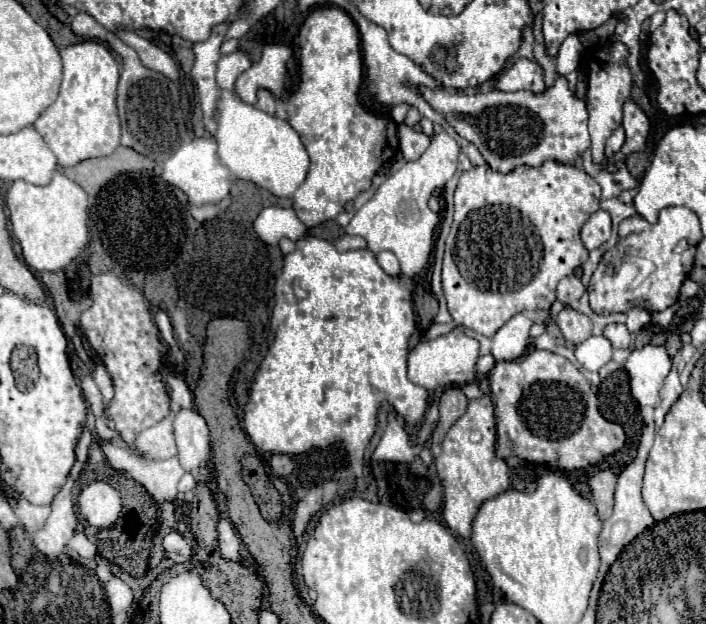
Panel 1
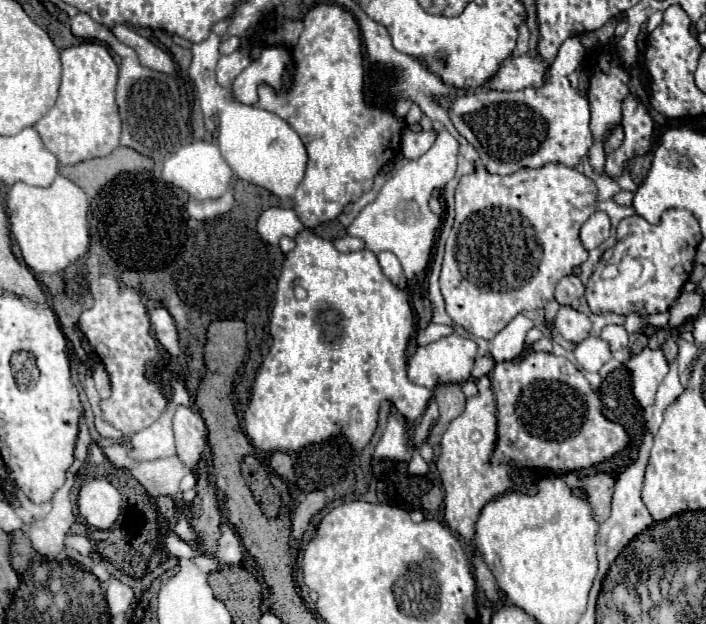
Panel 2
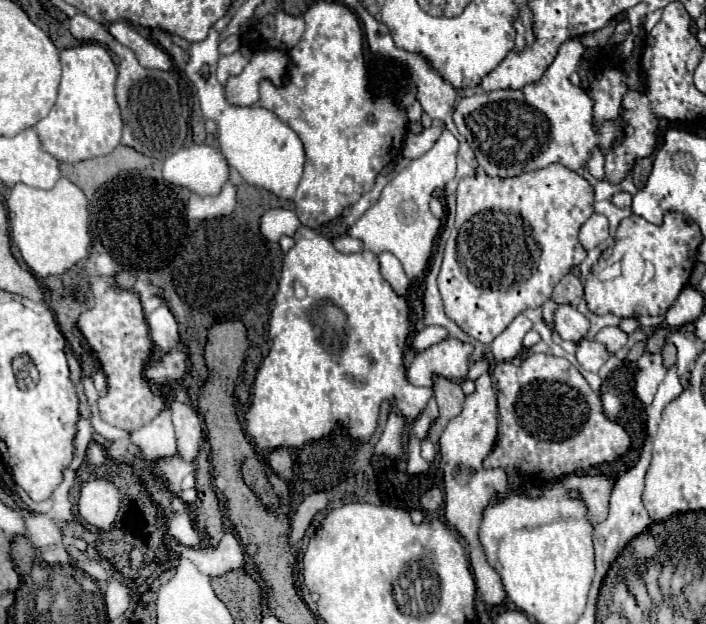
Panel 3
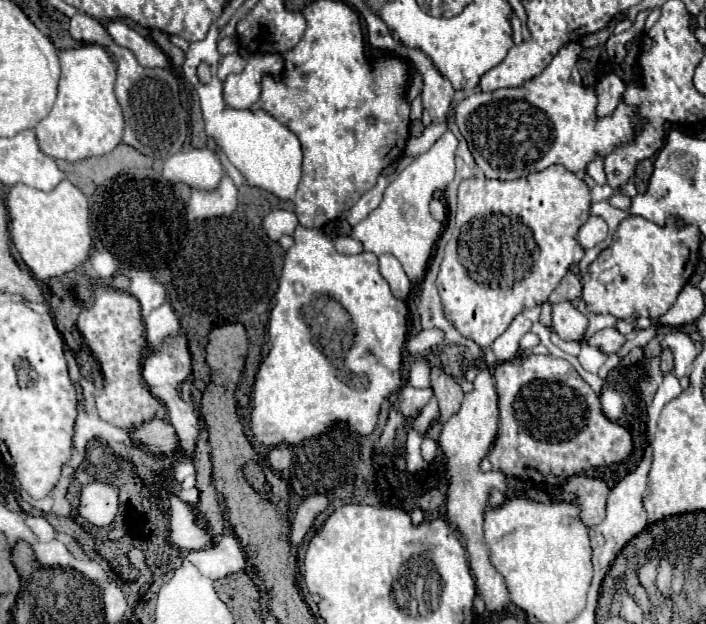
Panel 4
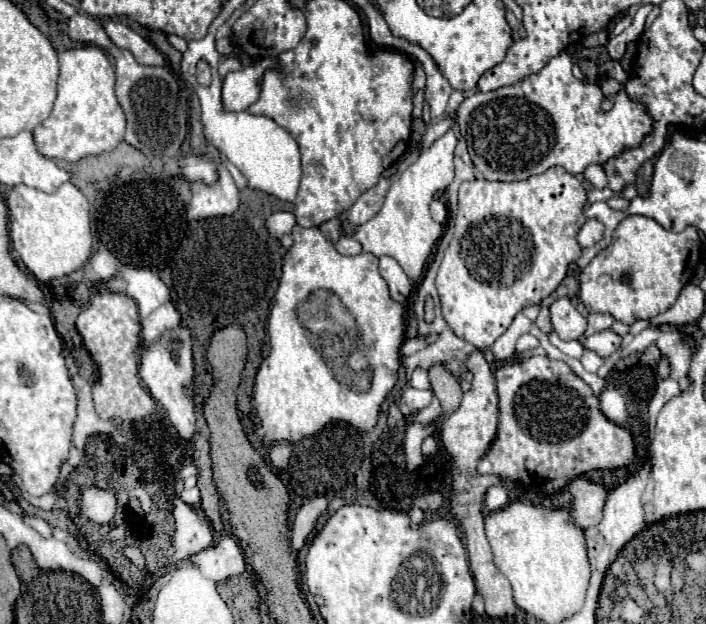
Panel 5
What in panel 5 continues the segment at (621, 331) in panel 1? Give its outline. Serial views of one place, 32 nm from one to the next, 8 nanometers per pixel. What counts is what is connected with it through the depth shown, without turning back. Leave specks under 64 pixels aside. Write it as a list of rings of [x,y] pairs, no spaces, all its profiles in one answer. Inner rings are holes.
[[[604,330],[604,332],[598,332],[594,336],[584,338],[582,346],[592,350],[592,352],[596,352],[602,358],[608,358],[612,352],[616,352],[620,342],[622,342],[622,338],[618,334],[614,334],[612,330]]]

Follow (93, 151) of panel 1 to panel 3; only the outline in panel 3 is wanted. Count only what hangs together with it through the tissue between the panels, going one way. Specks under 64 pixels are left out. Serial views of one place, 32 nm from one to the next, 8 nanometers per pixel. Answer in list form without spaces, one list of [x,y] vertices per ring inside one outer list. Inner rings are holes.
[[[80,44],[76,48],[68,48],[60,52],[62,62],[62,80],[58,90],[58,100],[50,114],[36,124],[38,138],[42,148],[52,154],[60,162],[80,162],[94,156],[110,154],[122,138],[122,114],[114,98],[114,84],[116,84],[116,64],[112,62],[108,50],[100,44]]]

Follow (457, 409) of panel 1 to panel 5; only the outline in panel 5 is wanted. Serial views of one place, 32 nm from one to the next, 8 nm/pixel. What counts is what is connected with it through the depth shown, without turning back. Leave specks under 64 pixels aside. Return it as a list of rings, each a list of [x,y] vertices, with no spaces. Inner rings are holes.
[[[444,364],[430,366],[428,374],[430,374],[430,382],[432,382],[432,392],[442,402],[444,416],[452,414],[460,406],[460,400],[462,400],[462,390],[460,390],[458,380],[452,376],[452,372]]]

